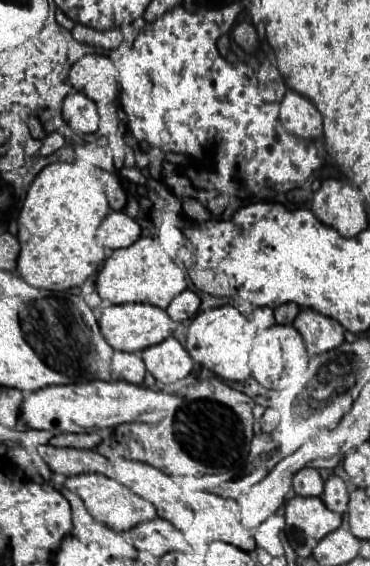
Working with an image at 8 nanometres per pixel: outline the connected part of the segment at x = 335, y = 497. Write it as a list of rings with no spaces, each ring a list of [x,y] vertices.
[[[330,475],[326,479],[326,487],[324,487],[324,501],[326,505],[336,511],[336,513],[346,513],[348,509],[348,485],[340,475]]]

